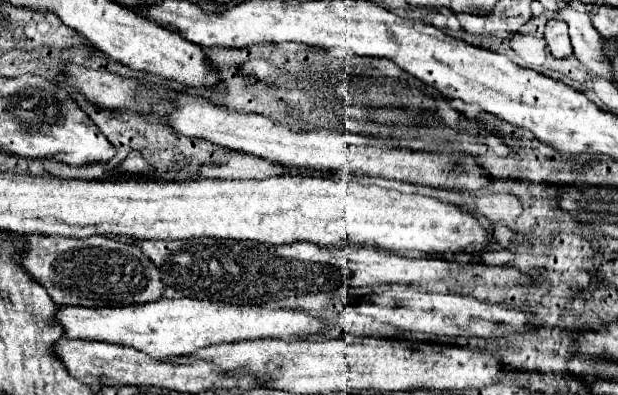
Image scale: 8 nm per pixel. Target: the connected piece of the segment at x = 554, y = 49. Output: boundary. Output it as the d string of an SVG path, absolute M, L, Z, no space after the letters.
M549 20L545 26L545 42L555 58L569 58L573 54L567 24L561 20Z

